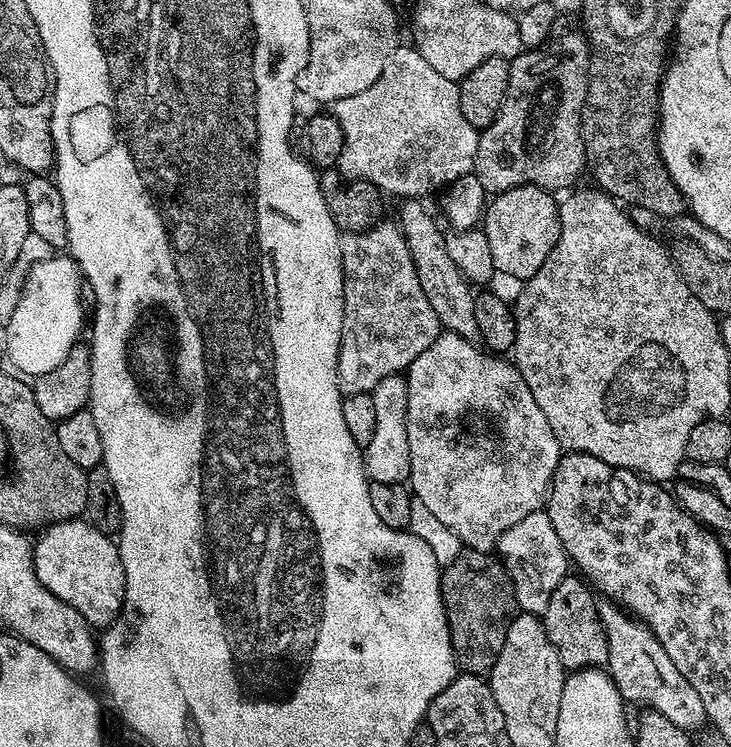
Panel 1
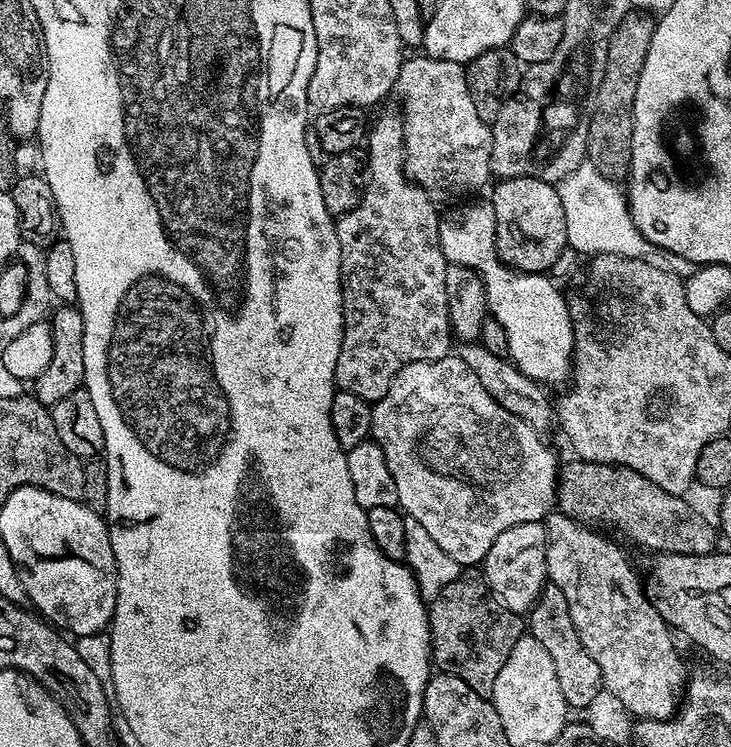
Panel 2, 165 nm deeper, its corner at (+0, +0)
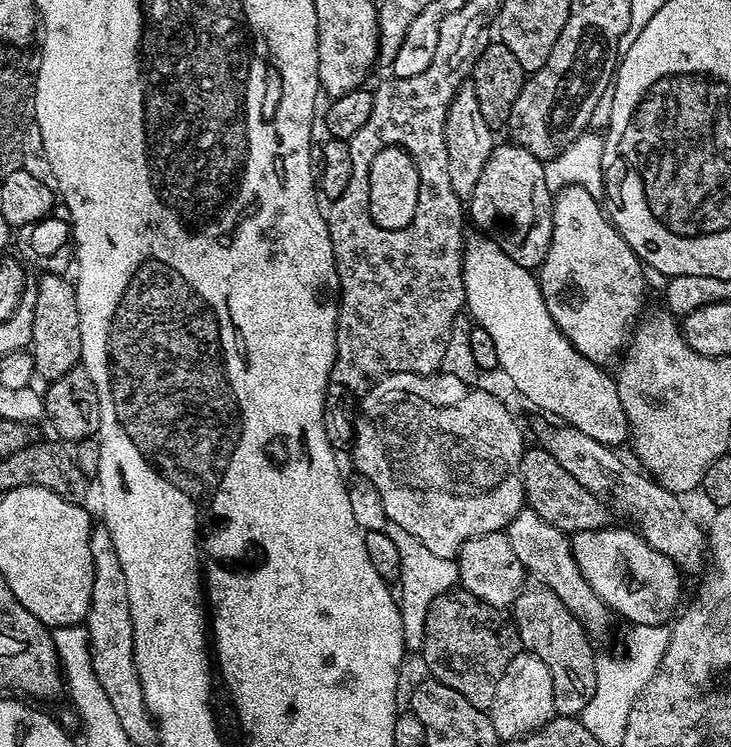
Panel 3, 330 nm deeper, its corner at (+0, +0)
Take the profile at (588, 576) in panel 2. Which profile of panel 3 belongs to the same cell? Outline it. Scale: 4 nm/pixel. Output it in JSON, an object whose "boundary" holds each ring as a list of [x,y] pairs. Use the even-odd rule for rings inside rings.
{"boundary":[[[526,506],[508,524],[506,535],[525,571],[531,575],[533,573],[535,575],[533,577],[539,583],[545,584],[554,591],[588,633],[595,634],[607,626],[612,618],[611,611],[604,601],[594,594],[590,584],[578,570],[578,564],[574,561],[571,539],[567,533],[548,524]]]}

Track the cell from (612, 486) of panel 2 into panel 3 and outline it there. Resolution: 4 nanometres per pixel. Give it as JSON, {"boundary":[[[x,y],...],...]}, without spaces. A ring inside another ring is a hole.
{"boundary":[[[539,446],[525,449],[523,456],[523,486],[527,507],[560,531],[571,534],[588,529],[600,529],[608,523],[605,501],[590,494],[584,486],[570,477],[556,458]]]}

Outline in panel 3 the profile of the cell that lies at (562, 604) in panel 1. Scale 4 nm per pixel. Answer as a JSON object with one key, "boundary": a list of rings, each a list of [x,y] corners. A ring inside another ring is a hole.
{"boundary":[[[539,582],[525,583],[516,595],[516,601],[510,605],[510,619],[516,625],[523,651],[533,652],[542,662],[546,662],[546,670],[550,670],[550,682],[554,682],[554,710],[558,716],[579,717],[589,705],[595,692],[597,650],[592,649],[590,634],[578,618],[563,604],[562,599],[554,594],[545,584]]]}

